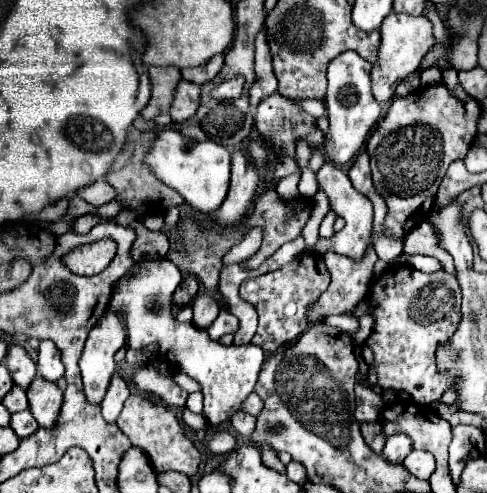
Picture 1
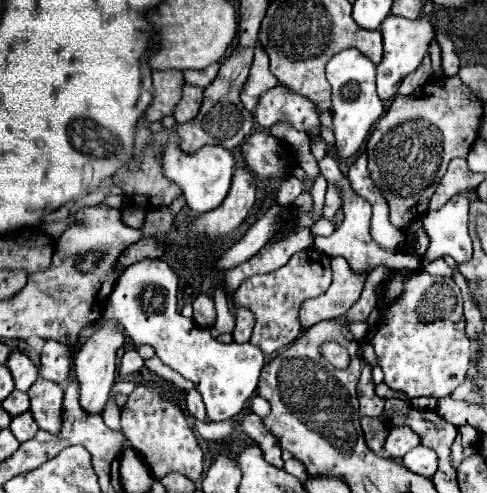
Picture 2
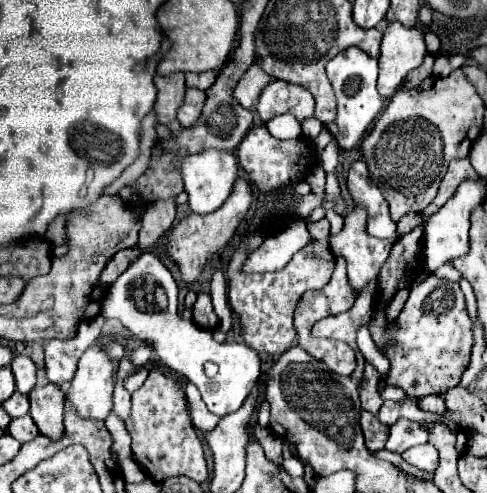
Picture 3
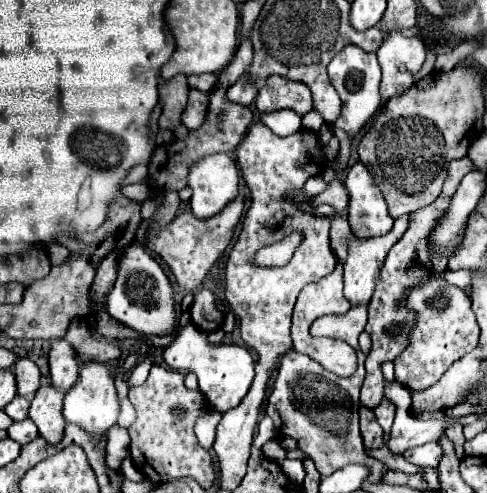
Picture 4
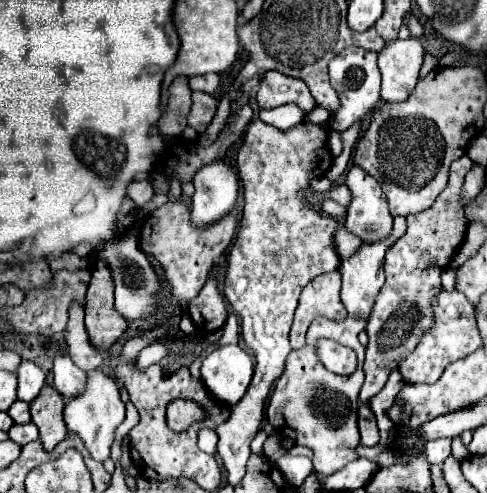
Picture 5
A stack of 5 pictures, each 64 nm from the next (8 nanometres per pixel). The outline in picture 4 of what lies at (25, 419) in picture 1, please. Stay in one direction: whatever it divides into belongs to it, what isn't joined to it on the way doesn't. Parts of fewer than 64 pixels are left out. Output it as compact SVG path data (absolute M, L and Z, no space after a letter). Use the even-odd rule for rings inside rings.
M26 418L26 420L22 420L22 422L14 422L14 424L8 428L8 436L10 436L12 440L16 440L18 444L28 444L30 440L38 438L38 428L36 428L36 424L34 424L30 418Z

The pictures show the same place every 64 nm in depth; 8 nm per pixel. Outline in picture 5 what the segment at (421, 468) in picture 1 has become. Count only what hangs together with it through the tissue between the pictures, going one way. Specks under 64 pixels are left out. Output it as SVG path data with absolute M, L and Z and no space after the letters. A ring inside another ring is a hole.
M438 438L426 442L422 448L418 448L420 456L424 456L430 464L442 464L450 456L450 438Z

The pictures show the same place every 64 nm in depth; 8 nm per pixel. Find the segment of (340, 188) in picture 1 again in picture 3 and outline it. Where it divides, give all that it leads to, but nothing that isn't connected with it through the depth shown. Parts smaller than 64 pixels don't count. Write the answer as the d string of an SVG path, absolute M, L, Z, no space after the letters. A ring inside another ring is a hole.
M333 137L330 140L330 144L324 148L324 152L318 156L318 166L324 168L326 174L334 174L336 172L336 166L338 166L338 144L336 144L336 138ZM354 206L346 214L344 228L338 234L328 238L328 246L330 246L334 256L344 256L346 258L346 262L348 262L348 280L350 280L350 284L356 292L360 292L370 280L374 280L378 276L378 272L386 264L386 260L390 256L390 248L392 248L390 242L368 236L368 232L366 232L366 212L360 206Z

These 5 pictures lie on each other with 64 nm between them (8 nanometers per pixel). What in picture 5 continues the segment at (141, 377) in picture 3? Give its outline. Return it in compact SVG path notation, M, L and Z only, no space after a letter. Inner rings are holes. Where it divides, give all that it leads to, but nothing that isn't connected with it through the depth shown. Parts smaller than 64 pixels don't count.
M156 340L156 342L150 342L150 344L140 352L136 364L138 364L140 370L146 370L148 366L160 362L160 360L166 358L166 356L168 356L168 342Z

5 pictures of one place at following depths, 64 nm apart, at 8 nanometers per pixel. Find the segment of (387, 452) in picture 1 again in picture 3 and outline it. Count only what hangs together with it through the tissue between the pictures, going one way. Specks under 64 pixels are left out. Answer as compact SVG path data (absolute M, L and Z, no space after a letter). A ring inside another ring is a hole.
M400 418L392 428L390 428L390 438L386 442L386 450L390 452L406 452L408 448L416 444L426 444L428 434L424 428L420 428L416 422L410 422L406 418Z

